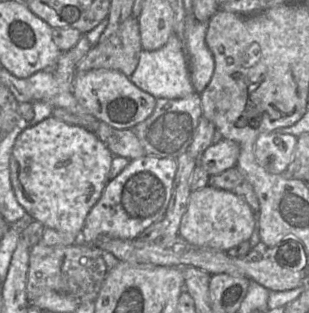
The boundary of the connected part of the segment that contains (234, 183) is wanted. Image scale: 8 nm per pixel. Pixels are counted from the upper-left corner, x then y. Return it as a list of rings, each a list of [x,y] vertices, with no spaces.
[[[236,167],[210,176],[208,186],[231,192],[243,198],[251,207],[256,224],[256,216],[259,214],[258,198],[252,185]]]

